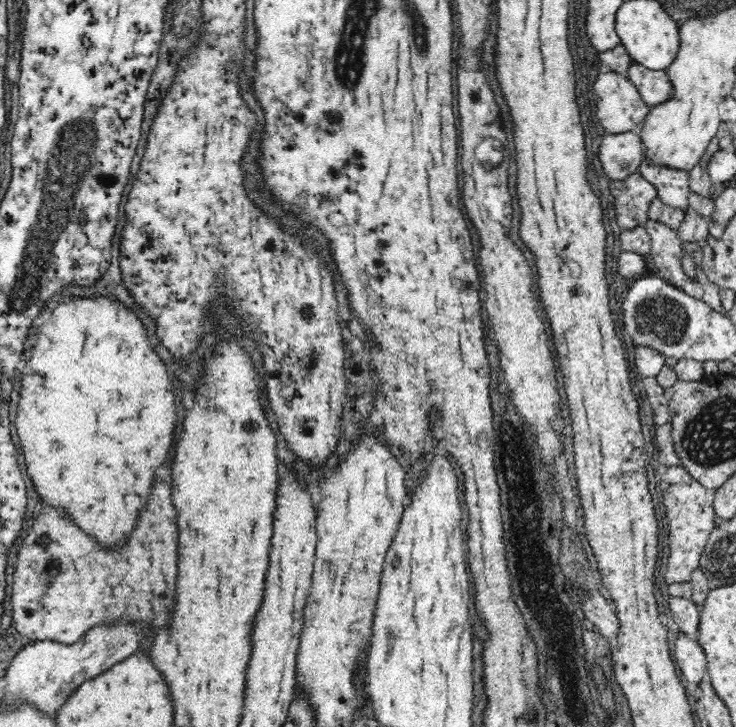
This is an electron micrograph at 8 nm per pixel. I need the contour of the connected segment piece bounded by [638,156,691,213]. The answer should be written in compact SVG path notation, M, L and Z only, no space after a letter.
M646 156L642 160L638 170L641 175L657 190L657 197L668 206L683 210L685 213L688 206L689 173L683 170L674 170L667 166L651 164Z

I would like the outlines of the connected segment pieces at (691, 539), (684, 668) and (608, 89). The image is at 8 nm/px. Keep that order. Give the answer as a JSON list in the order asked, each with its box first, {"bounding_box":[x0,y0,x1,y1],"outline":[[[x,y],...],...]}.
[{"bounding_box":[658,466,716,608],"outline":[[[668,466],[664,474],[658,478],[658,486],[662,490],[662,502],[666,508],[668,518],[668,546],[670,553],[668,564],[666,564],[666,583],[690,582],[693,589],[693,601],[698,608],[703,607],[703,602],[712,590],[706,576],[699,570],[701,556],[705,551],[705,546],[714,530],[714,520],[716,513],[713,507],[715,489],[706,488],[700,484],[684,467]]]},{"bounding_box":[674,632,706,689],"outline":[[[679,632],[675,640],[674,658],[684,680],[695,689],[700,680],[706,676],[706,658],[702,647],[696,638],[688,638],[684,633]]]},{"bounding_box":[594,74,651,133],"outline":[[[599,74],[594,84],[596,118],[606,133],[640,132],[651,108],[644,103],[638,89],[626,74]]]}]

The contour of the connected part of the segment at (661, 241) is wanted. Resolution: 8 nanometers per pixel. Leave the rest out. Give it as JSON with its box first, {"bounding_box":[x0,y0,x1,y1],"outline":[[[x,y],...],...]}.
{"bounding_box":[645,220,687,289],"outline":[[[648,220],[645,228],[651,238],[648,260],[651,270],[680,289],[687,276],[682,271],[683,242],[678,233],[652,220]]]}

